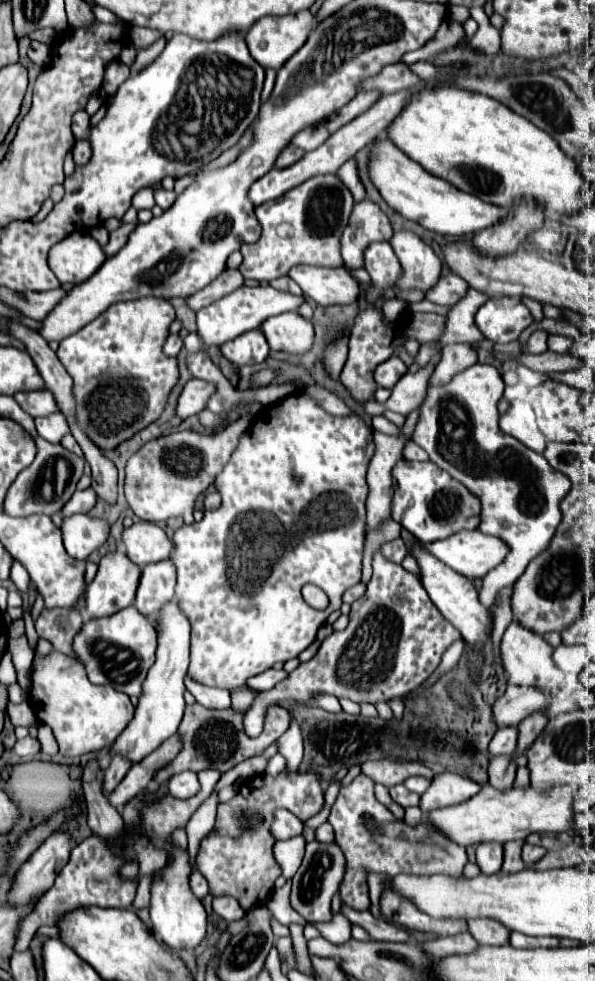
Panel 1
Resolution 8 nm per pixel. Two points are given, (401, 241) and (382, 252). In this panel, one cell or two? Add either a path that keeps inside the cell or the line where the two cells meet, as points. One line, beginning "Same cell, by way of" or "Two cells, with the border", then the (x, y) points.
Two cells, with the border (389, 241), (400, 264), (402, 264), (403, 270), (403, 276), (399, 279), (399, 283), (396, 284), (396, 288)

